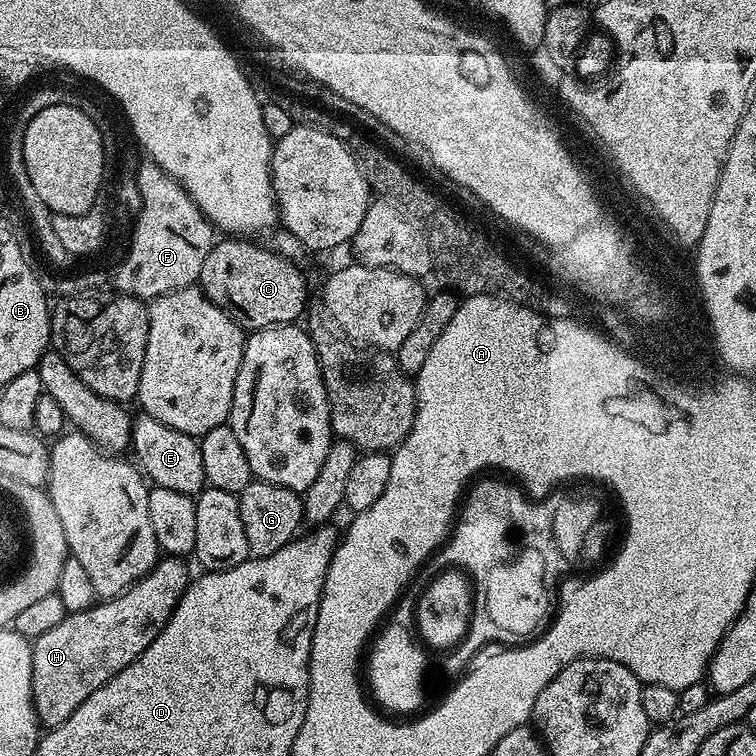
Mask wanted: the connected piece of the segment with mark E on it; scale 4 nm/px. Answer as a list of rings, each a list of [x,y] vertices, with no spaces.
[[[140,414],[133,419],[130,452],[141,473],[157,488],[178,490],[178,494],[195,498],[206,487],[199,439],[182,434],[182,430],[173,430],[166,422],[158,422],[158,418]]]

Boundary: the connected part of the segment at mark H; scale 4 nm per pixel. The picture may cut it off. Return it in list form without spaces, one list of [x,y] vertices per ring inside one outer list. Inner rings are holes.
[[[164,556],[122,594],[100,600],[86,610],[67,613],[54,630],[46,630],[46,634],[31,641],[32,705],[37,721],[45,729],[66,722],[98,686],[126,670],[158,638],[190,583],[184,564],[187,563],[179,556]]]

